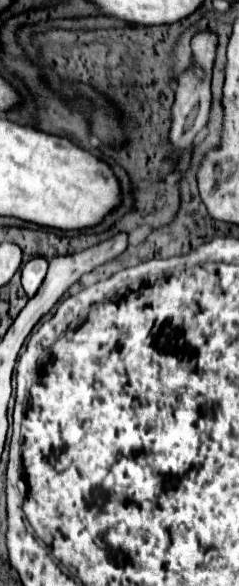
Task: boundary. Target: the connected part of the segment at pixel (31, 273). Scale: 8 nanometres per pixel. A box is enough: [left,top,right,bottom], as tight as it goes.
[22,257,48,297]

